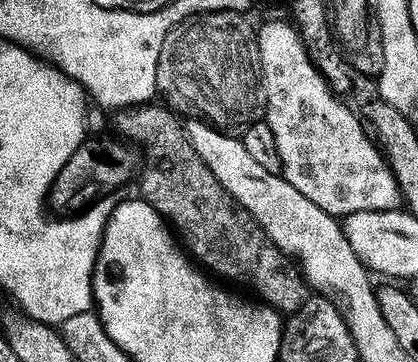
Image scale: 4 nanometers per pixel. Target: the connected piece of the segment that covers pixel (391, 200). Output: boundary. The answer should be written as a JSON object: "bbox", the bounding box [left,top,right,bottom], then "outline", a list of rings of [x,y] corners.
{"bbox":[256,19,401,218],"outline":[[[288,19],[285,20],[269,20],[262,28],[256,29],[261,79],[265,86],[263,123],[271,126],[271,134],[275,134],[275,146],[281,159],[280,175],[291,182],[291,186],[295,186],[303,198],[311,198],[315,206],[338,218],[350,216],[359,210],[386,212],[392,208],[401,208],[401,189],[397,187],[393,171],[389,169],[374,137],[367,131],[356,111],[330,88],[324,74],[314,66],[300,32]]]}

